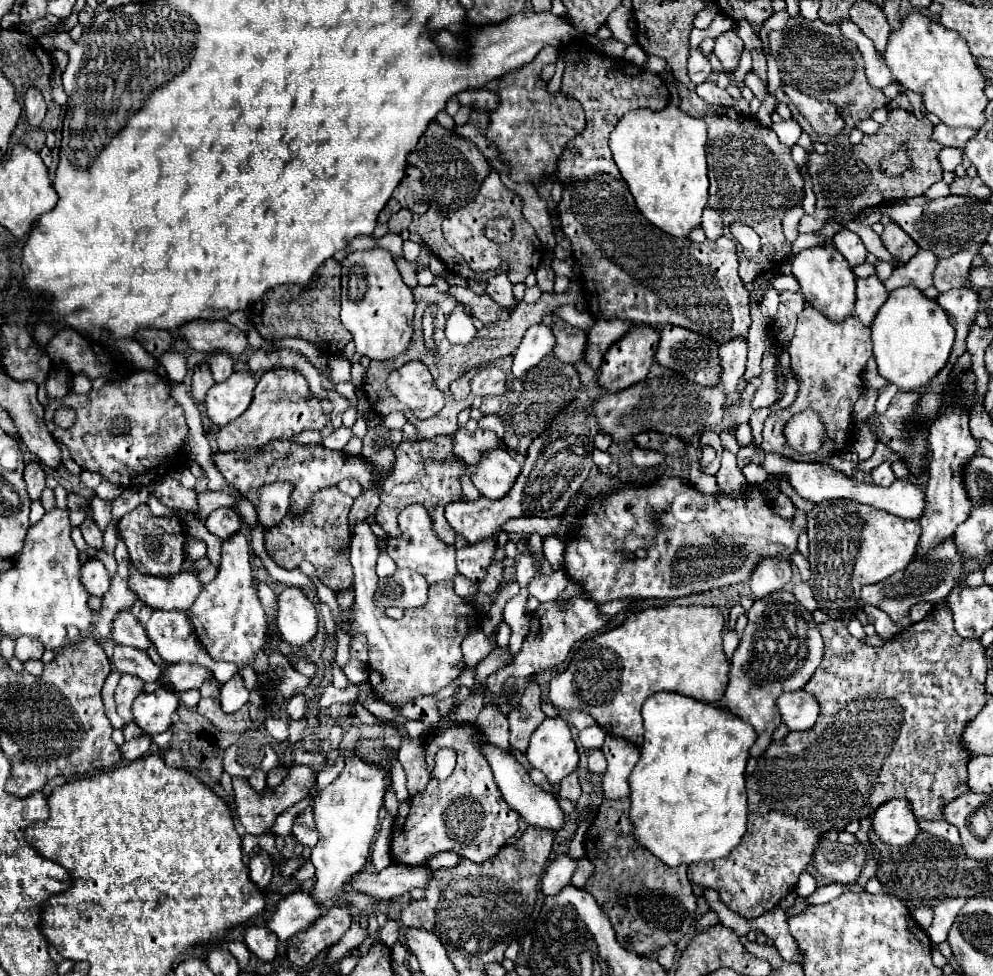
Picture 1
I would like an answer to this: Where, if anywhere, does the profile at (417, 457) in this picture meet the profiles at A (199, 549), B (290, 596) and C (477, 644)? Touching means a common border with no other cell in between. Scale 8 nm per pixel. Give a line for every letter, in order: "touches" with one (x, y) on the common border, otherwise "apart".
A: apart
B: apart
C: apart

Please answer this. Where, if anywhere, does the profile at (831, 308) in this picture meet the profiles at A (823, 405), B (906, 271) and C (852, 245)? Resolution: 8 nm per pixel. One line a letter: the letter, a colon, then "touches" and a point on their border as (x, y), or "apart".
A: touches (825, 315)
B: apart
C: touches (841, 254)

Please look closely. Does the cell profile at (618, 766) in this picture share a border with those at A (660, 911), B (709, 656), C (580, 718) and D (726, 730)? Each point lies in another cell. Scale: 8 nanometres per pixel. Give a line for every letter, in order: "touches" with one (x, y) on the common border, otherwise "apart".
A: touches (616, 799)
B: touches (623, 738)
C: apart
D: touches (630, 771)

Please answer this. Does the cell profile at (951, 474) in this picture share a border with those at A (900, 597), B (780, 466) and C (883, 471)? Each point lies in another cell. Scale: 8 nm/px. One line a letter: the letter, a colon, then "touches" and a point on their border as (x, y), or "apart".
A: touches (935, 547)
B: touches (925, 500)
C: apart

